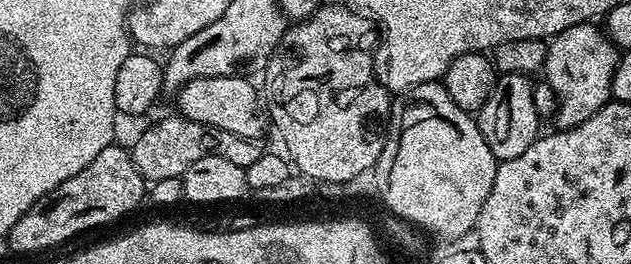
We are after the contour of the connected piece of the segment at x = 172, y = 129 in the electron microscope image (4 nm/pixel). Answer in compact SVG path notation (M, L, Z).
M172 114L164 120L157 121L156 124L149 125L136 138L135 145L130 145L129 148L137 170L143 175L144 181L151 184L161 182L165 178L182 178L189 170L189 166L193 166L193 162L198 162L201 158L225 158L228 162L234 162L236 166L248 168L253 166L253 162L257 162L257 158L261 158L264 150L264 145L259 140L246 140L243 136L229 134L229 130L221 130L217 126L205 126L201 122L193 122L178 114Z

